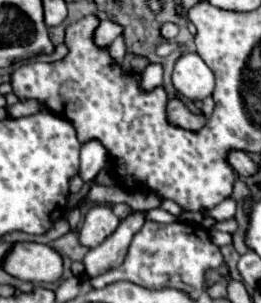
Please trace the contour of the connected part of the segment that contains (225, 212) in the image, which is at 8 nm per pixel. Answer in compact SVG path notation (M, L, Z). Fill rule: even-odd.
M226 199L222 203L218 203L214 209L202 209L204 215L216 219L216 221L226 221L226 219L232 219L234 213L236 213L236 201L234 199Z

